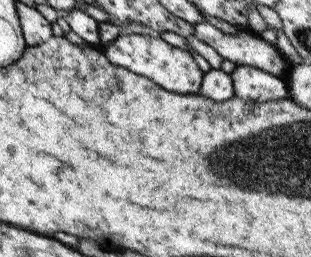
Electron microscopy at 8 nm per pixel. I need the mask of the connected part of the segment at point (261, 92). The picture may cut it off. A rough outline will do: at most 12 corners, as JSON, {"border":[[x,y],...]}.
{"border":[[247,65],[231,73],[234,97],[288,97],[281,78]]}

